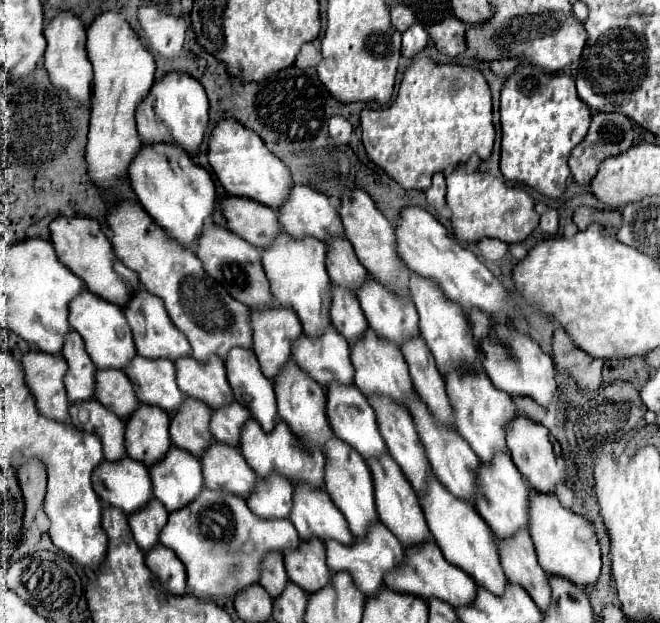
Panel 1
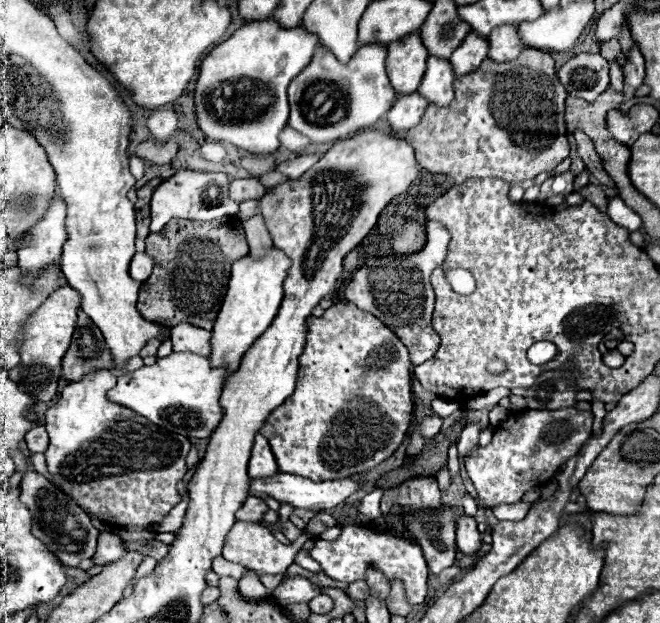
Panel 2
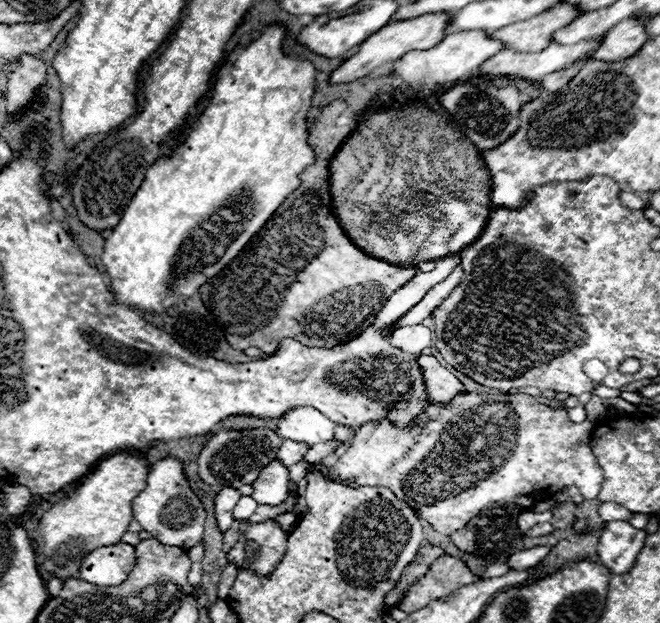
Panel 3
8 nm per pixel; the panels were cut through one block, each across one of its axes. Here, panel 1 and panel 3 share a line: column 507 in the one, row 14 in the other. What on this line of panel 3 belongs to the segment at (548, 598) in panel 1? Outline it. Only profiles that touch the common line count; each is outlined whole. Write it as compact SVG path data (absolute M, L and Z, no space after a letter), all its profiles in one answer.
M558 4L546 14L538 14L538 18L530 18L526 22L516 22L514 26L506 26L506 30L496 30L490 38L500 40L504 48L516 52L540 52L550 44L550 34L568 26L578 12L570 4Z

